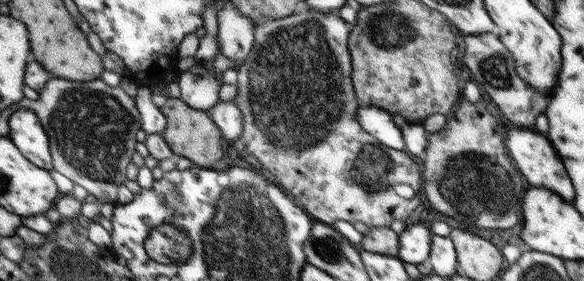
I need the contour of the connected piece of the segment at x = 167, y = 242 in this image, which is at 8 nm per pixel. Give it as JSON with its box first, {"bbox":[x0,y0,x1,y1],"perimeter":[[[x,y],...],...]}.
{"bbox":[145,223,193,265],"perimeter":[[[163,223],[151,228],[145,249],[148,257],[162,265],[183,264],[193,253],[191,240],[177,226]]]}

